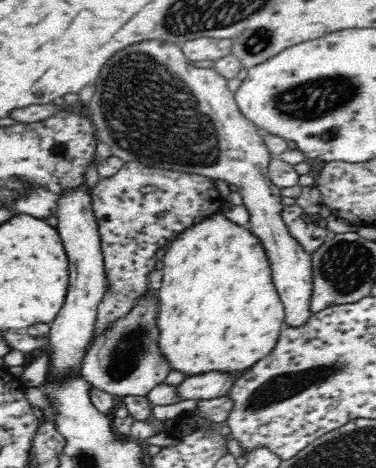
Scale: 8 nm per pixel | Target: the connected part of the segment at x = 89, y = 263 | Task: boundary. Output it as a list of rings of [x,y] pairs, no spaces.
[[[84,188],[69,190],[59,198],[57,208],[57,230],[65,244],[65,252],[69,258],[69,290],[65,306],[59,316],[50,323],[48,333],[49,352],[46,368],[47,383],[63,383],[68,379],[81,376],[83,362],[89,353],[98,322],[97,308],[107,291],[107,275],[105,275],[101,237],[98,233],[98,222],[92,211],[92,199]]]

